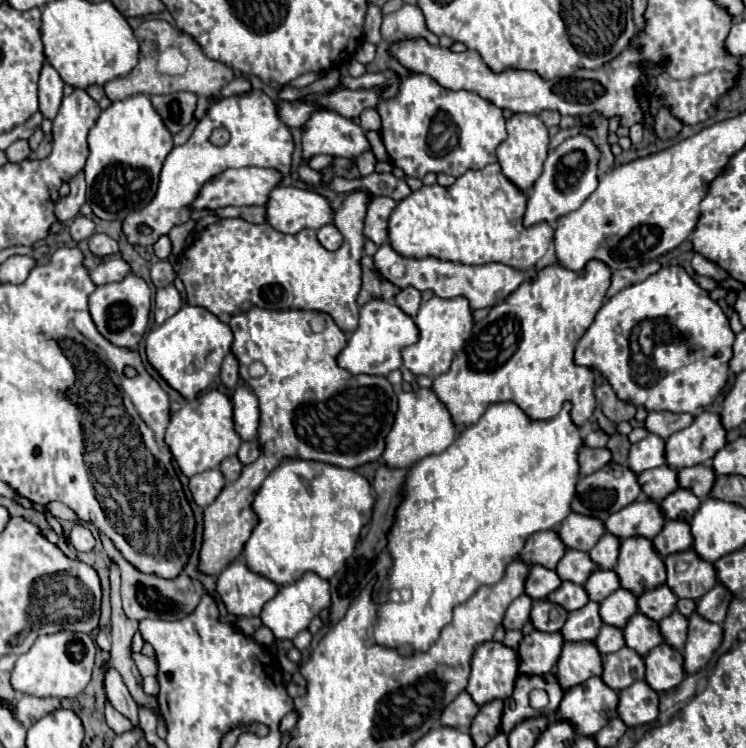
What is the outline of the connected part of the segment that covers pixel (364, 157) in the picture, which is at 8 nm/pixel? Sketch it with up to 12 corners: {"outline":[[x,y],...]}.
{"outline":[[370,150],[356,158],[362,176],[372,174],[376,158]]}

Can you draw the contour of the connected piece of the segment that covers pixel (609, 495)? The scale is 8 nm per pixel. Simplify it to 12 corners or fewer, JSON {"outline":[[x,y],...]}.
{"outline":[[610,462],[576,482],[572,512],[606,520],[642,496]]}

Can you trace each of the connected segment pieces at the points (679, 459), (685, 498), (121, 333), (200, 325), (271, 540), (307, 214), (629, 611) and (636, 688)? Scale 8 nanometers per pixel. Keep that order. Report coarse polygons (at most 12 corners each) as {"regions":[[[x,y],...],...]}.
{"regions":[[[702,412],[666,438],[674,470],[708,464],[724,444],[720,416]],[[674,490],[660,502],[666,520],[692,518],[700,500],[690,490]],[[130,272],[98,286],[88,306],[96,328],[136,350],[148,326],[148,284]],[[198,306],[146,338],[152,368],[186,400],[208,390],[232,330]],[[284,458],[252,502],[248,570],[328,580],[370,520],[356,470]],[[278,186],[266,202],[268,224],[282,234],[332,222],[326,198]],[[624,588],[600,602],[600,618],[624,628],[636,612],[636,596]],[[644,682],[618,692],[618,716],[628,728],[652,724],[658,694]]]}

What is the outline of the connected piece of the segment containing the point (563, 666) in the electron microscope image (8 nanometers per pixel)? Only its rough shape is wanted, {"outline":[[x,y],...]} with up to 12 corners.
{"outline":[[566,642],[556,678],[564,690],[602,672],[592,642]]}

